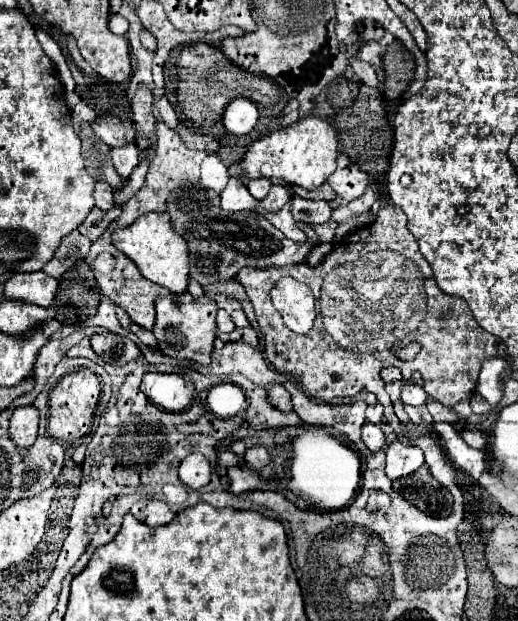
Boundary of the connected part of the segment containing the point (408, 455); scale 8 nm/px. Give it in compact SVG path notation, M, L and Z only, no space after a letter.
M395 440L387 446L387 478L391 482L413 474L423 464L423 452L417 446Z

